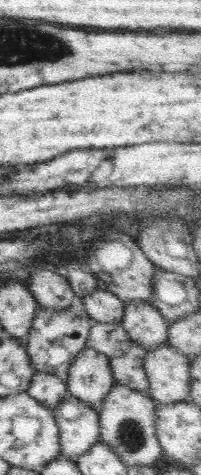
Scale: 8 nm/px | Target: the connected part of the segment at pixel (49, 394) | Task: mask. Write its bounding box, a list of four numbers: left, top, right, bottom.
[26,370,68,411]

